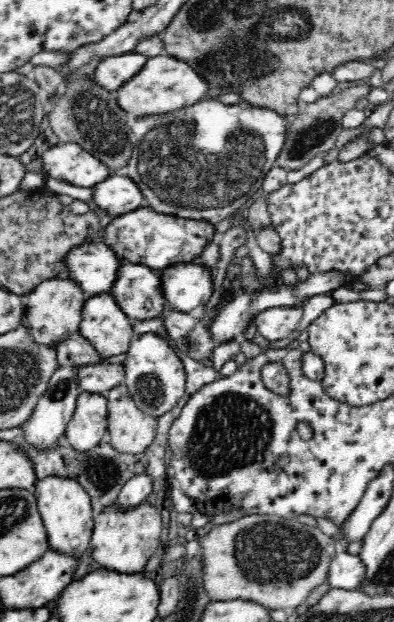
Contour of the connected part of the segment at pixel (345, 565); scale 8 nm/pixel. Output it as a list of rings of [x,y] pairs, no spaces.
[[[340,552],[331,561],[329,567],[329,579],[327,583],[331,588],[354,590],[361,587],[361,583],[367,577],[367,566],[359,558],[359,555],[351,555],[348,552]]]

